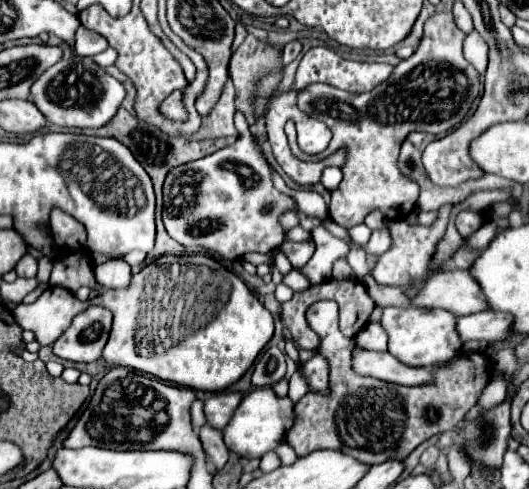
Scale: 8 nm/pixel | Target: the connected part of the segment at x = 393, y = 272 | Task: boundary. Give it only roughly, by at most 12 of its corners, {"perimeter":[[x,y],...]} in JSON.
{"perimeter":[[453,204],[431,226],[393,220],[391,248],[373,268],[379,284],[425,282]]}

